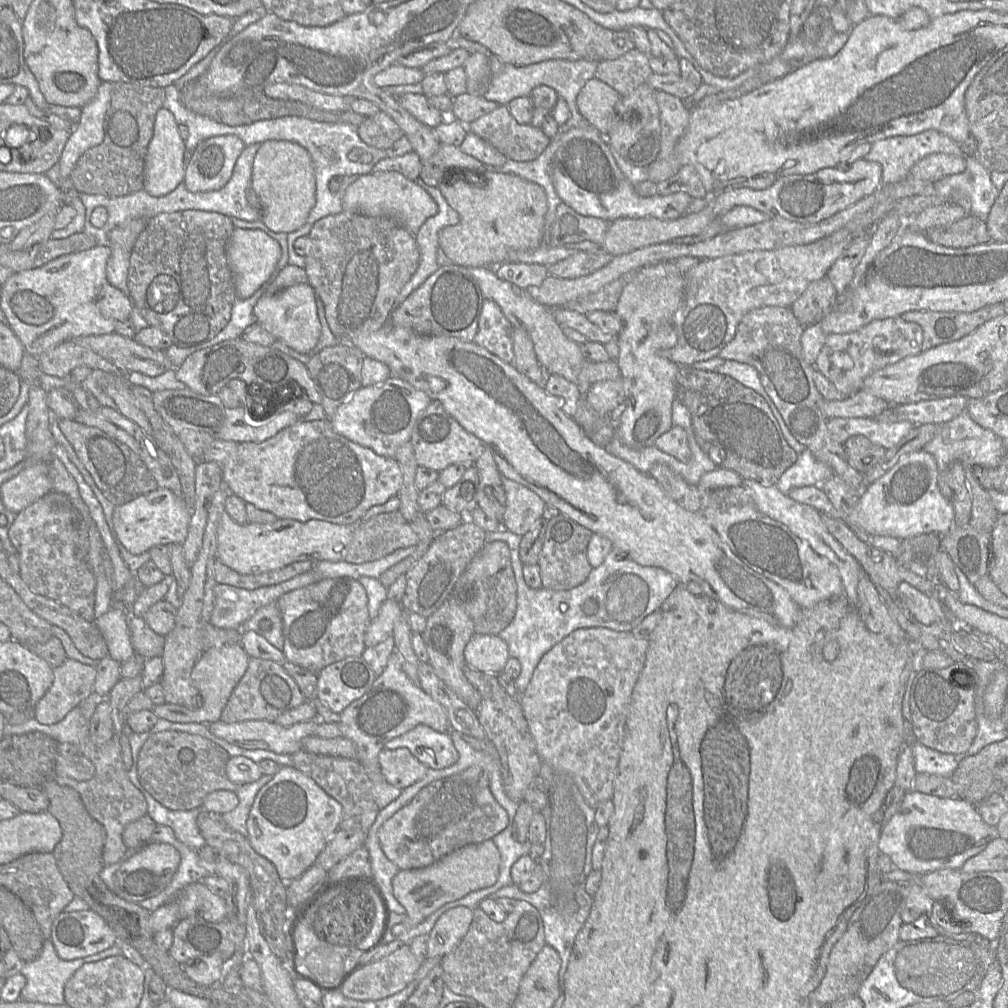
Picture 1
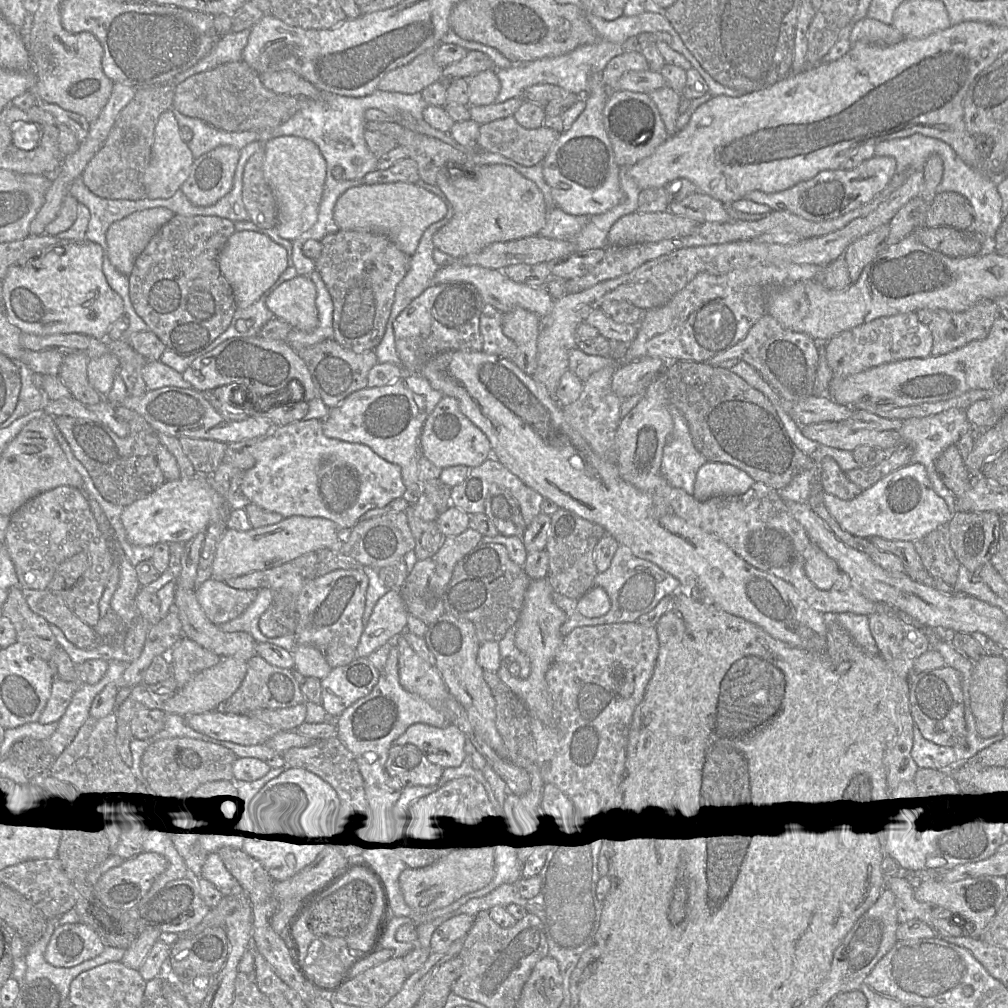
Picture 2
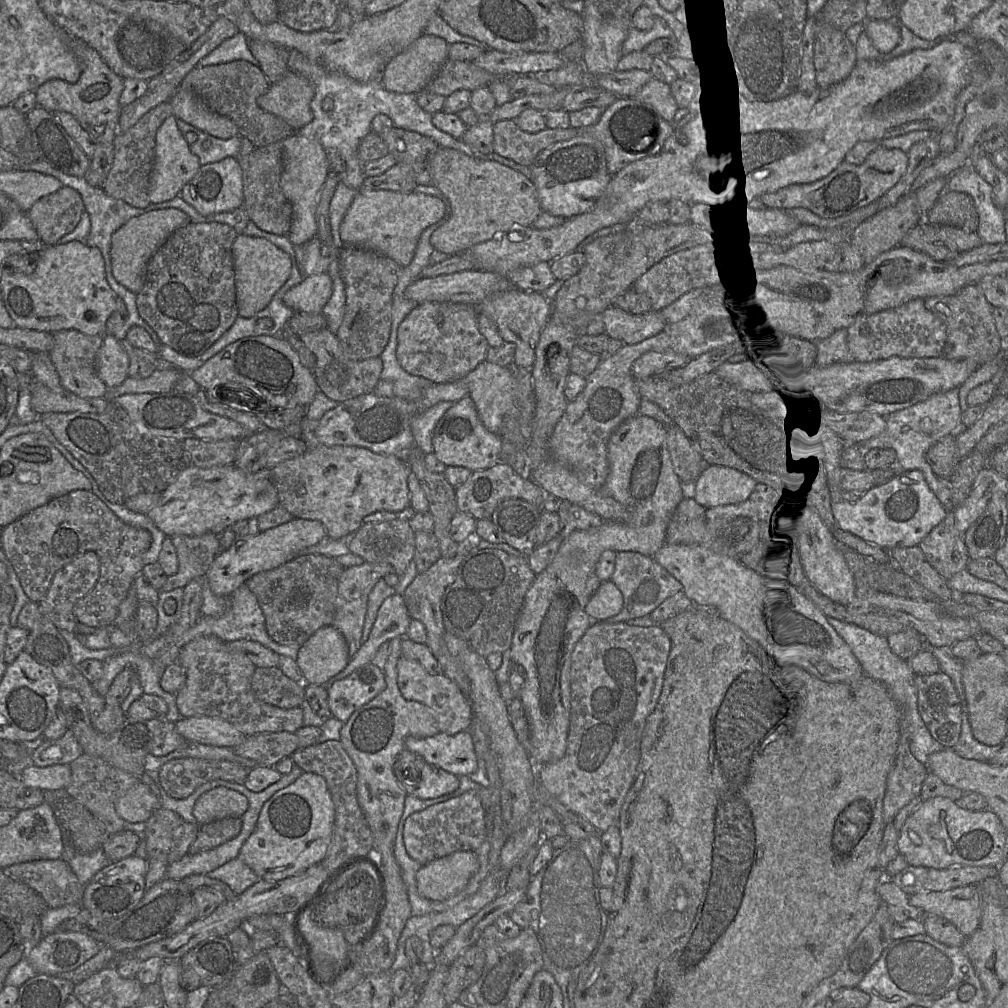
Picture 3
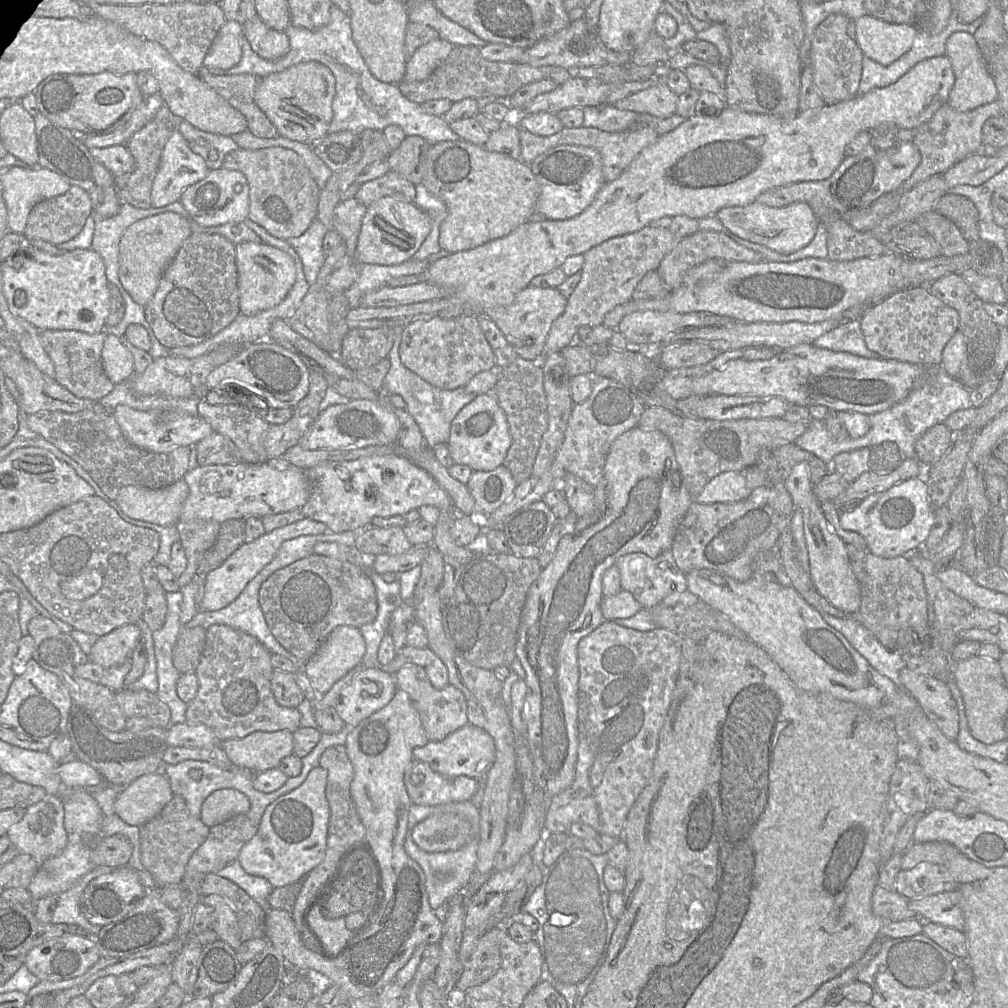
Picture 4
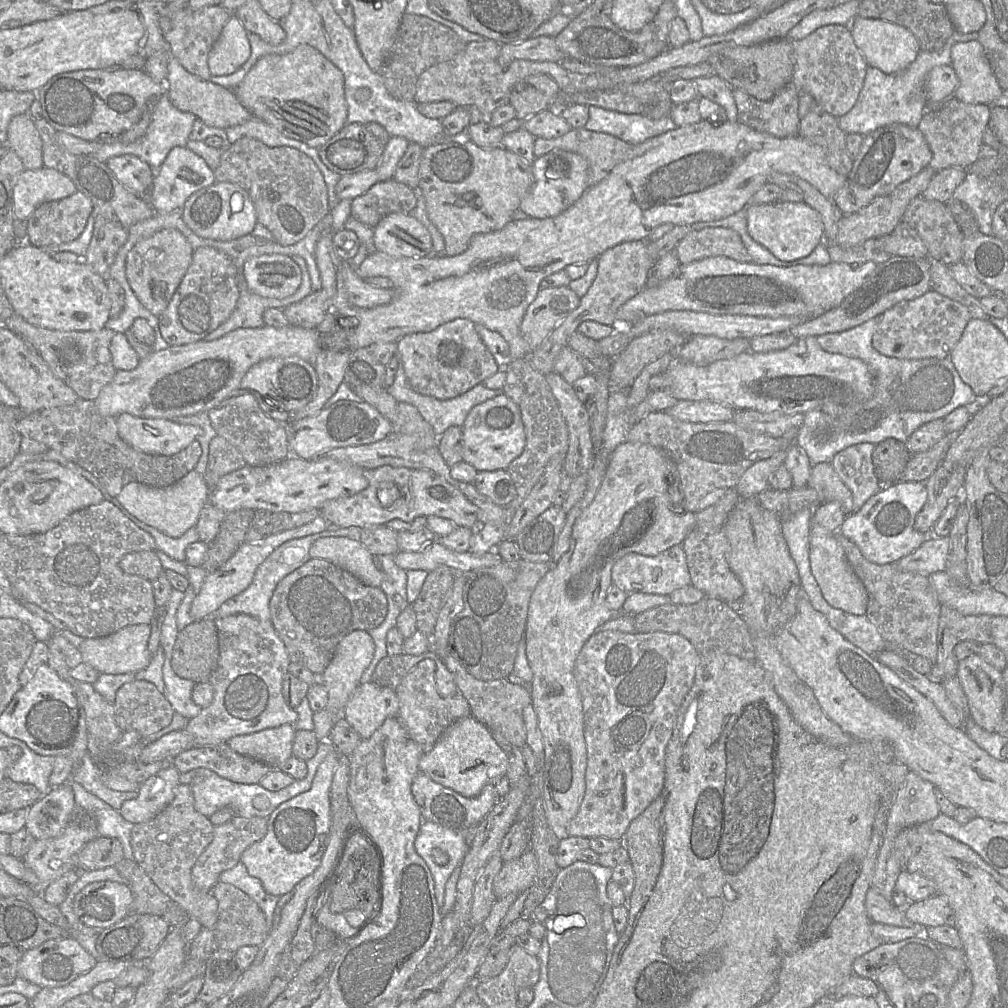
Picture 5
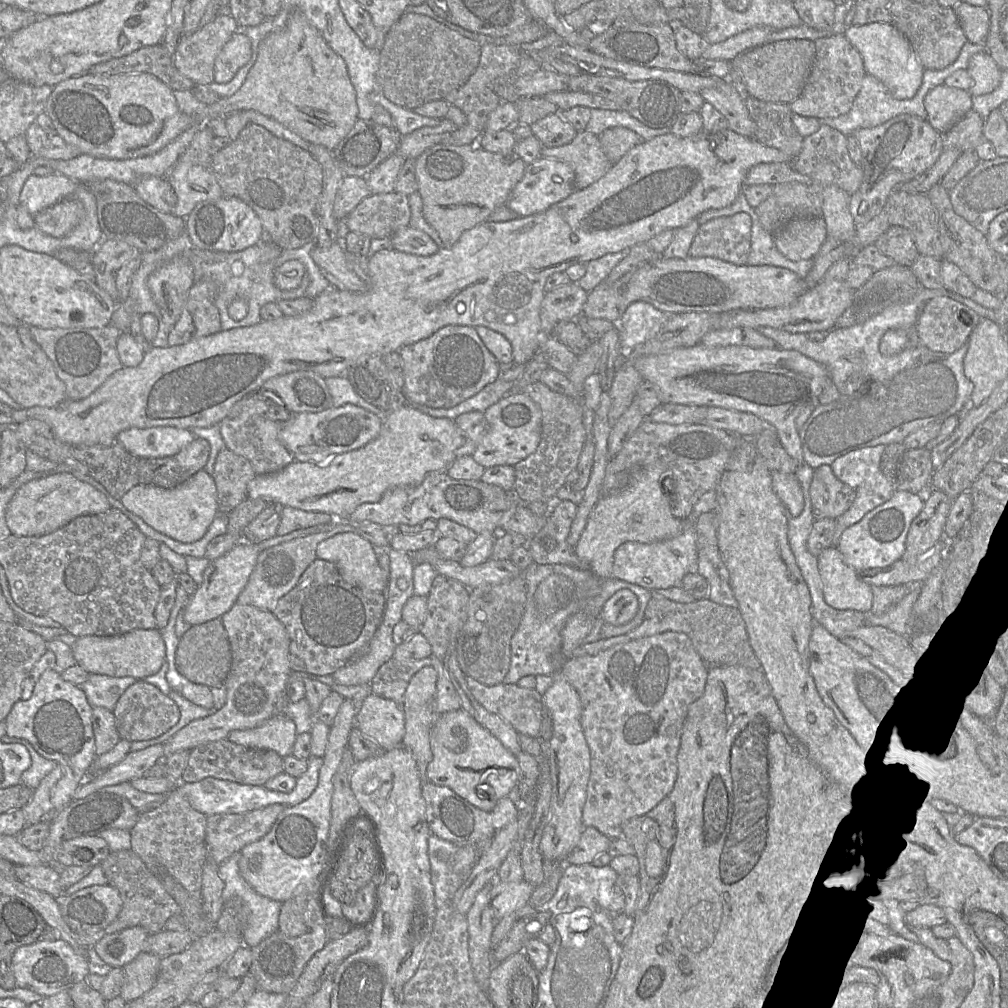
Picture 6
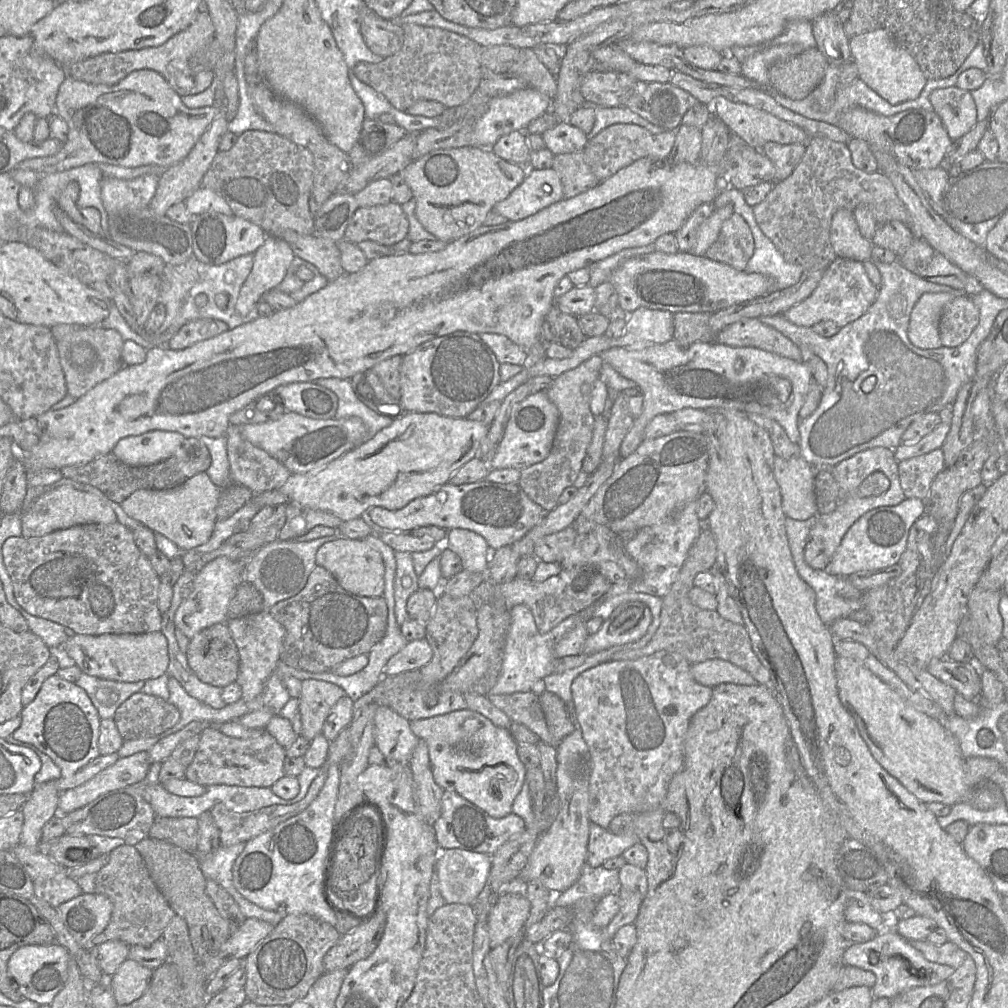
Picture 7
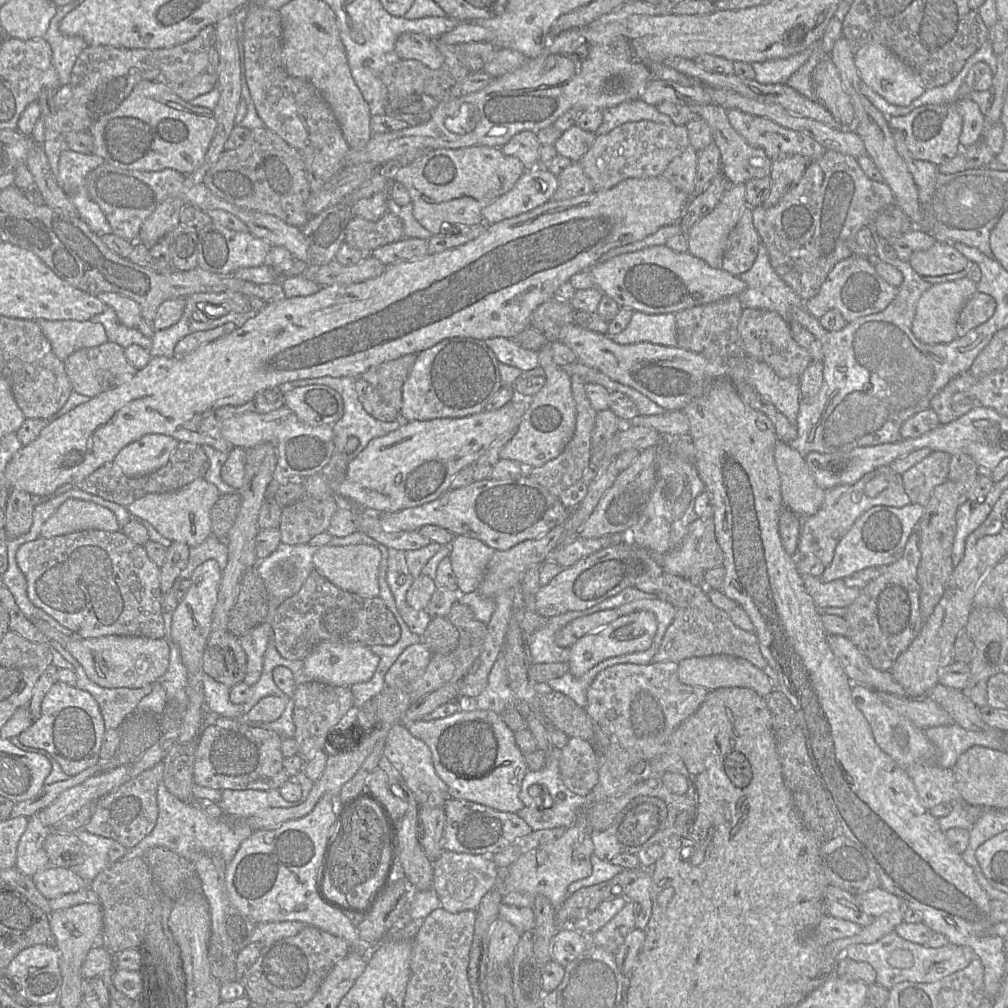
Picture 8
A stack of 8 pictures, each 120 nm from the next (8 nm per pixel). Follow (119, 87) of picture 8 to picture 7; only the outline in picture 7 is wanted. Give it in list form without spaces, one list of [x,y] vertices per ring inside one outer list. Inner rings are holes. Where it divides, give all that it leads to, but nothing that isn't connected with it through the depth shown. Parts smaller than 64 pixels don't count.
[[[202,8],[187,28],[172,36],[162,45],[118,53],[103,53],[65,68],[68,76],[74,79],[105,85],[114,85],[135,70],[150,69],[161,74],[180,97],[194,95],[211,86],[214,72],[213,70],[194,71],[189,65],[189,60],[196,52],[206,47],[213,38],[215,38],[214,25],[209,13]]]

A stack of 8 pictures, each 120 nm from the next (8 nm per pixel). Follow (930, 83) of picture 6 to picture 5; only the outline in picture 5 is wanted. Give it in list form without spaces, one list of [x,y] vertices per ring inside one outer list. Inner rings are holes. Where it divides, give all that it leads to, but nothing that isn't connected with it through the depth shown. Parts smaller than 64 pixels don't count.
[[[954,31],[941,50],[920,50],[915,60],[898,73],[886,74],[878,68],[867,66],[864,83],[857,101],[848,113],[837,118],[840,129],[846,134],[865,136],[881,127],[895,123],[917,128],[927,110],[925,82],[929,72],[936,66],[951,65],[952,46],[958,42],[971,40],[978,40],[977,32],[962,34]]]

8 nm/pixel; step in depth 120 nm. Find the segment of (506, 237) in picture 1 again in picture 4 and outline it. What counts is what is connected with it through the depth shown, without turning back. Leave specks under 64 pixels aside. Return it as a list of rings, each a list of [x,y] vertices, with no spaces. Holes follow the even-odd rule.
[[[463,139],[431,145],[422,184],[447,206],[439,245],[449,253],[469,250],[510,234],[536,211],[539,185],[528,164]]]

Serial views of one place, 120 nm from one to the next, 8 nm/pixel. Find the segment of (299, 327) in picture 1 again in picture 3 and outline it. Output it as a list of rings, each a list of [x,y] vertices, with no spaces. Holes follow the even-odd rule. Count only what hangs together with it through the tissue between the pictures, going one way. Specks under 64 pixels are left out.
[[[328,272],[305,276],[283,296],[283,303],[294,312],[321,313],[332,294],[332,279]]]

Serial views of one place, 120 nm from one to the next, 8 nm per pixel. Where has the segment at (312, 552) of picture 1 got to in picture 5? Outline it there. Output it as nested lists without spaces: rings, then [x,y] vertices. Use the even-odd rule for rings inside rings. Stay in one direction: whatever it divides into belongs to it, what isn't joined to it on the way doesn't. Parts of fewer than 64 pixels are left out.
[[[319,515],[311,522],[300,527],[271,534],[256,542],[243,543],[226,563],[217,570],[207,574],[199,593],[192,602],[190,609],[191,616],[196,621],[207,618],[228,599],[233,598],[247,589],[254,578],[257,568],[281,544],[294,538],[302,538],[322,532],[326,530],[327,525],[328,521]]]

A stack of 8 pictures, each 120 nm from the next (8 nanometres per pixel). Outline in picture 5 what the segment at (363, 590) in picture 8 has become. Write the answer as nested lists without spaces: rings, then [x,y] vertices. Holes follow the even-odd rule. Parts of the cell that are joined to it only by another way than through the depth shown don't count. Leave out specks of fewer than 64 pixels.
[[[325,537],[314,541],[311,558],[328,560],[348,571],[364,584],[380,587],[382,573],[375,567],[372,554],[360,542],[348,537]]]

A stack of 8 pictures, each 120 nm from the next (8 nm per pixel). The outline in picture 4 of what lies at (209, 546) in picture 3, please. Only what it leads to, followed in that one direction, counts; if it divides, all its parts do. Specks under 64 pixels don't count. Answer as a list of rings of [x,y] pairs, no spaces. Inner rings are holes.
[[[179,521],[176,525],[186,558],[185,571],[178,577],[180,587],[192,582],[204,554],[214,545],[220,524],[214,521]]]

